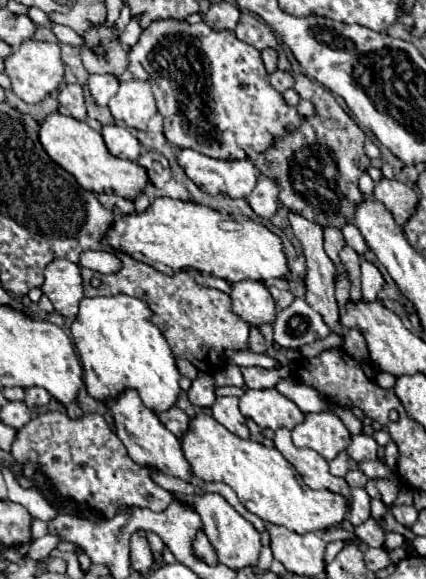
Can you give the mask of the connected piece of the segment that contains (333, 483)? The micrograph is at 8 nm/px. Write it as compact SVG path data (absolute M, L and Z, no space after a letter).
M288 428L276 430L274 446L282 452L282 456L300 472L304 484L312 490L330 490L336 494L344 494L348 502L352 502L350 486L344 478L332 476L328 470L328 462L310 448L296 448L292 444L292 434Z

